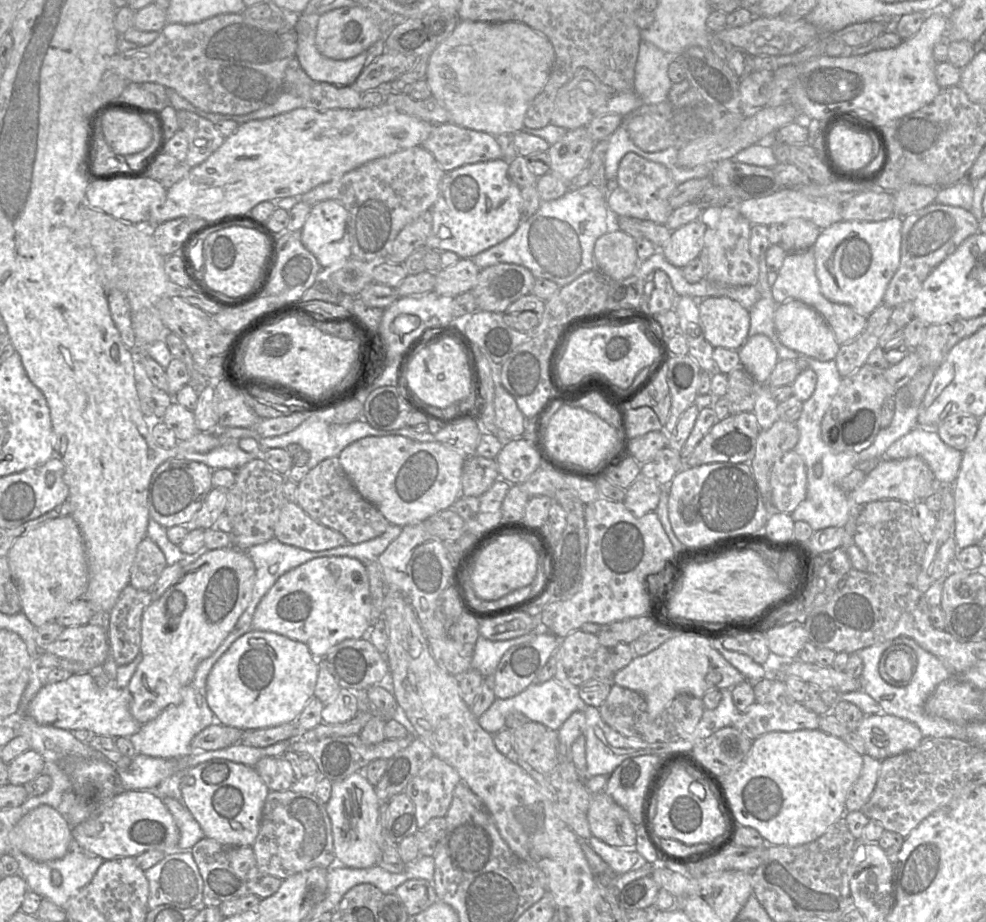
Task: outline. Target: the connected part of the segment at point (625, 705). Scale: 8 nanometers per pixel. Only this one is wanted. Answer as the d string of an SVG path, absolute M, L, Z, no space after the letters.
M617 684L611 686L605 701L598 708L602 720L626 737L637 738L647 743L675 742L691 736L699 723L705 706L702 698L692 695L679 695L656 718L650 718L644 697Z

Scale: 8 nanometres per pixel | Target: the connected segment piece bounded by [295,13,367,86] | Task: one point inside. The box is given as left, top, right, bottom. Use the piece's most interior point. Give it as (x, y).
(320, 69)

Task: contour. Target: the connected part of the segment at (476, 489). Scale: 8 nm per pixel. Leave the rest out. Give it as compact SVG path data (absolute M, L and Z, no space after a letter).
M477 454L468 456L462 468L461 495L479 496L499 478L495 459Z

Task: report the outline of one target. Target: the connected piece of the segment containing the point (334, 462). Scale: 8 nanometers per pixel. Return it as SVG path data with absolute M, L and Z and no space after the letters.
M338 457L324 459L297 483L296 503L315 521L341 533L350 544L374 539L390 525L380 511L358 493Z

